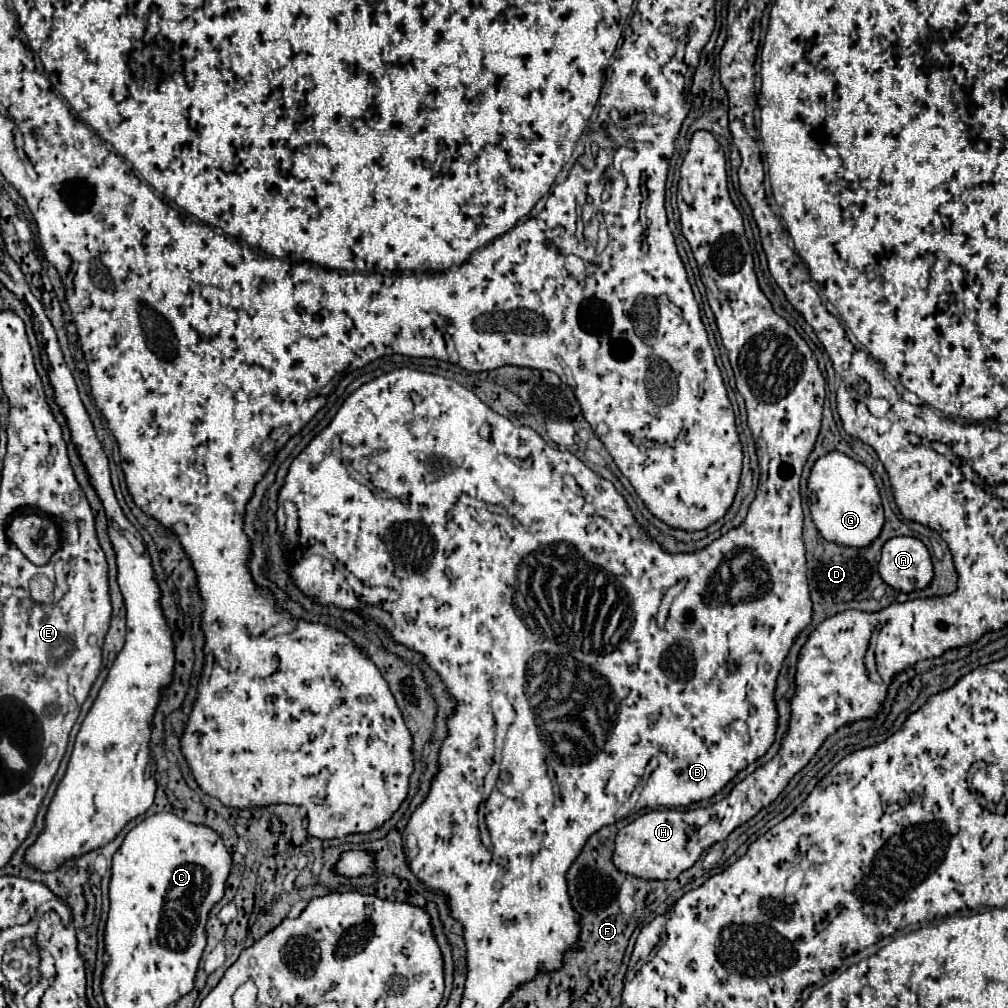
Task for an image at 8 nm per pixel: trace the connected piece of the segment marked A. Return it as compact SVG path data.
M893 537L881 549L879 575L897 591L921 591L933 579L931 555L915 537Z

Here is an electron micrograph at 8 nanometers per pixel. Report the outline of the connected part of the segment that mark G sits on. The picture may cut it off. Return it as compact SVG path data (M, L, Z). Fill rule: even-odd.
M841 451L819 457L809 475L811 517L827 541L847 547L867 547L881 533L883 505L871 471Z

